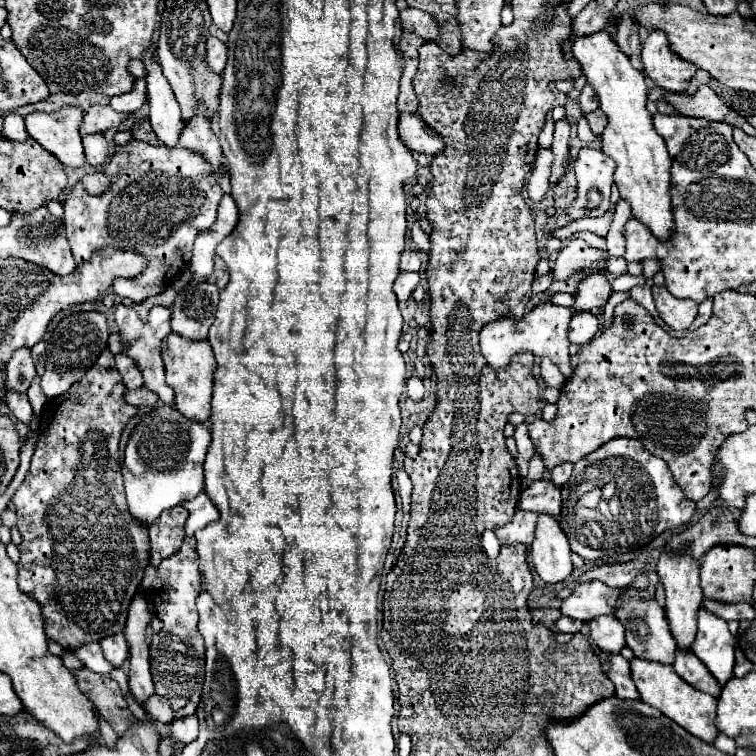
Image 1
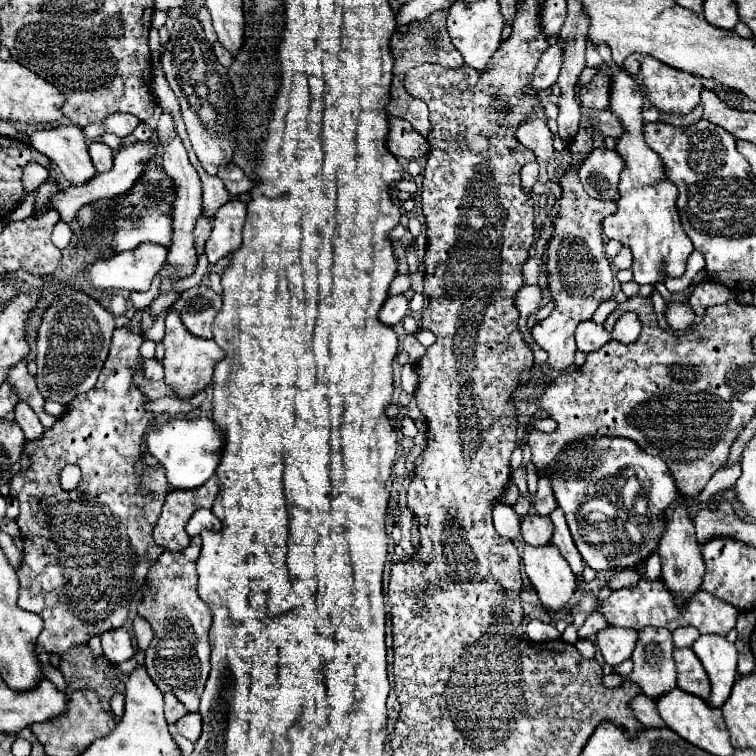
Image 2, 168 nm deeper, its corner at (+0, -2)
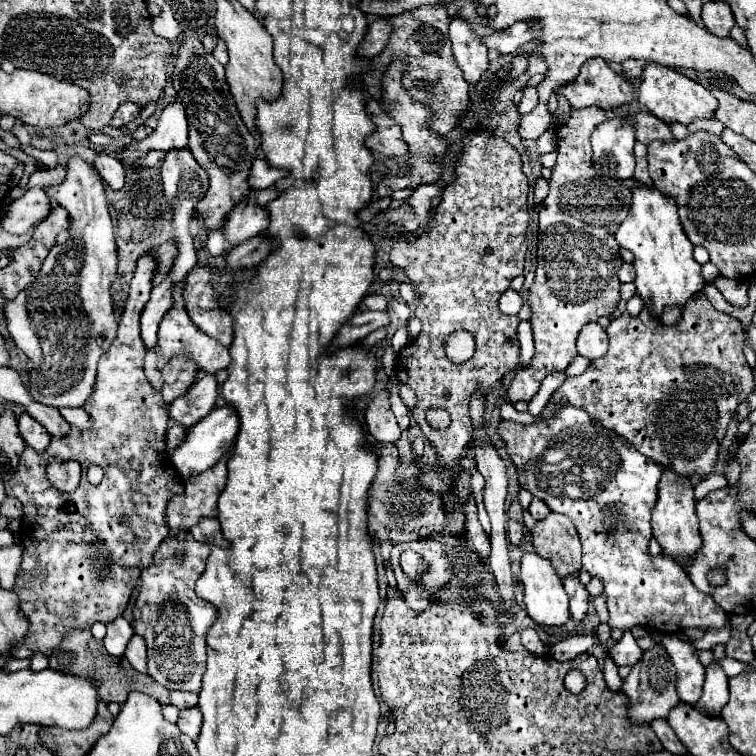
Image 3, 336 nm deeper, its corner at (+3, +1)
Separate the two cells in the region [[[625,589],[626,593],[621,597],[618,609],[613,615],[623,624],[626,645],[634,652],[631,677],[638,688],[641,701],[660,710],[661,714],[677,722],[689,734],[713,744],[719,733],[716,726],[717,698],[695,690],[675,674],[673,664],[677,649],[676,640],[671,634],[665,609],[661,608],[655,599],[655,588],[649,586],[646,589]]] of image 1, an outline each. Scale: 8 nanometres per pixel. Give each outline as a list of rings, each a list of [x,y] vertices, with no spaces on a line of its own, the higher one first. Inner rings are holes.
[[[649,586],[646,589],[625,589],[626,593],[621,597],[618,609],[613,615],[624,626],[626,645],[639,660],[673,665],[677,649],[676,640],[671,634],[665,609],[661,608],[655,599],[655,588]]]
[[[634,657],[631,661],[631,677],[638,688],[642,702],[660,710],[661,714],[677,722],[681,728],[696,738],[709,744],[715,742],[715,737],[719,733],[716,726],[717,698],[687,685],[686,681],[675,674],[673,665],[662,665],[659,662]]]

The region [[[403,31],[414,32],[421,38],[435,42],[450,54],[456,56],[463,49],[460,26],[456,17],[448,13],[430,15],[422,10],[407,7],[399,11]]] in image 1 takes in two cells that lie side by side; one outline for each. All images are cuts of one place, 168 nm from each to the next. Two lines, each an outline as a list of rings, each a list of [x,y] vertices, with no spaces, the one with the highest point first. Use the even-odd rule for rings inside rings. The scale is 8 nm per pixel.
[[[407,7],[399,11],[403,31],[414,32],[421,38],[434,40],[439,38],[439,26],[434,21],[433,15],[422,10]]]
[[[448,13],[433,14],[434,21],[439,26],[439,38],[431,40],[450,54],[456,56],[463,49],[461,44],[460,26],[456,17],[451,17]]]

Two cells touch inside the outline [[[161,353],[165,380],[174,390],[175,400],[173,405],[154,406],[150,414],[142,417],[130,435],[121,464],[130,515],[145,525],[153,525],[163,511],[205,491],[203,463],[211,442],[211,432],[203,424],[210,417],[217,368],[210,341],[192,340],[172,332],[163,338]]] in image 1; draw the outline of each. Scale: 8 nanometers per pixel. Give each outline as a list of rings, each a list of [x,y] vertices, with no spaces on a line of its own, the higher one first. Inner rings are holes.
[[[172,332],[163,338],[161,353],[165,367],[165,380],[175,394],[173,406],[190,420],[205,422],[211,413],[214,373],[217,368],[210,341],[208,339],[192,340]]]
[[[158,404],[142,417],[131,434],[121,464],[127,505],[135,521],[153,525],[163,511],[205,491],[203,463],[211,432],[203,423],[186,418],[175,406]]]

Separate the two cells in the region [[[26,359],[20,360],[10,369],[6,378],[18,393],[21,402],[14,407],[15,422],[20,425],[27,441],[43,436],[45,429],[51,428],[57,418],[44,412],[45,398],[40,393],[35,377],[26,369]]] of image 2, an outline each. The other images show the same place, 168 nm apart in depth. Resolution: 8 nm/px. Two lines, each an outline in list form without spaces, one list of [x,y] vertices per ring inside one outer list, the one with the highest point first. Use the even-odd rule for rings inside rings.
[[[26,359],[20,360],[16,366],[10,369],[6,381],[14,387],[20,400],[28,403],[30,408],[34,410],[43,428],[51,428],[56,423],[57,418],[44,412],[45,398],[40,393],[40,389],[38,389],[35,377],[30,374],[26,367]]]
[[[23,401],[18,402],[13,411],[15,422],[20,425],[22,433],[24,433],[24,437],[27,441],[33,441],[43,436],[45,428],[43,428],[38,416],[34,410],[30,408],[28,403]]]

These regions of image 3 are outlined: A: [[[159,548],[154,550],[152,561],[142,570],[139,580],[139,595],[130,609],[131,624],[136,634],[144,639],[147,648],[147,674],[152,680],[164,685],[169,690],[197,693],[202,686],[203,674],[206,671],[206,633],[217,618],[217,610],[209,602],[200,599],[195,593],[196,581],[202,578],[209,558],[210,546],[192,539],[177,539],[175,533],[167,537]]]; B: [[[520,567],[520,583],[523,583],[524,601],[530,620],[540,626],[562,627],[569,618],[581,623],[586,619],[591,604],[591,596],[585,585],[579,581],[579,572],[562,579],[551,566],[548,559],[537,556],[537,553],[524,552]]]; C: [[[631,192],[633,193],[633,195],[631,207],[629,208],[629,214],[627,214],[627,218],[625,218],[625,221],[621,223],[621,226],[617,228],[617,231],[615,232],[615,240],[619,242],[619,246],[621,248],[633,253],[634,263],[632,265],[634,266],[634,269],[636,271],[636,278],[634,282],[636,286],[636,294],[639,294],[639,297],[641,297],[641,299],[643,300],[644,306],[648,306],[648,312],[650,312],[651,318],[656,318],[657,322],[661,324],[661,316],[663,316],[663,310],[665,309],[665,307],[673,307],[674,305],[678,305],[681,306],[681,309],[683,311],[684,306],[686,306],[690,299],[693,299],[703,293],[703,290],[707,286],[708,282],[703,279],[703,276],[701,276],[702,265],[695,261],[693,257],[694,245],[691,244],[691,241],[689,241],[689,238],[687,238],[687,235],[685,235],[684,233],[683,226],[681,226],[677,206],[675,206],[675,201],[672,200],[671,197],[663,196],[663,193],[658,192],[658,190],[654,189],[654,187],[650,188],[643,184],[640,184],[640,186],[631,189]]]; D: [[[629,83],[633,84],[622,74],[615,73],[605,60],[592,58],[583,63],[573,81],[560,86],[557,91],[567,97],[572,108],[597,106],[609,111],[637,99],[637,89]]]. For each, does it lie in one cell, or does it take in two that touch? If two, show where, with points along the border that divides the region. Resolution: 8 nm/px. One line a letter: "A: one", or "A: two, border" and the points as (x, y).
A: one
B: two, border (562, 580), (564, 591), (569, 601), (570, 617)
C: one
D: one

